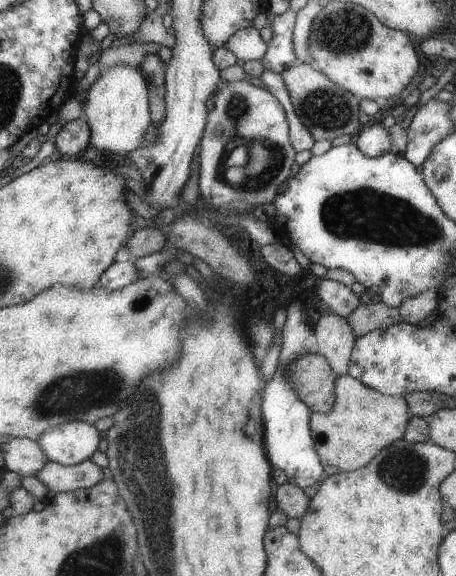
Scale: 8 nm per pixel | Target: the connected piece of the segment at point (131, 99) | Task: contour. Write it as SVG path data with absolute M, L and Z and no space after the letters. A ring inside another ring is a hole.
M119 62L99 73L82 95L84 119L91 130L91 145L95 149L109 151L116 157L128 157L128 153L139 147L150 127L150 103L147 103L147 87L139 71L131 65Z

